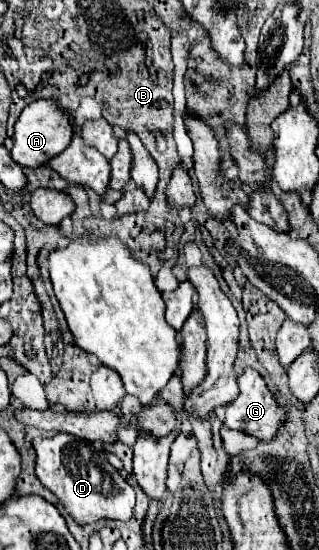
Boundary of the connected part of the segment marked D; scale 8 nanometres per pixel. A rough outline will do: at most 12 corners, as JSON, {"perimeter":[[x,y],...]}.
{"perimeter":[[34,438],[38,480],[80,524],[128,520],[132,486],[92,442]]}

